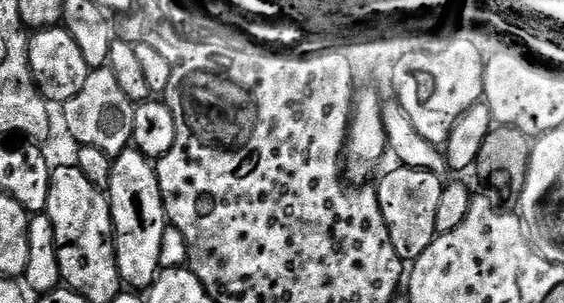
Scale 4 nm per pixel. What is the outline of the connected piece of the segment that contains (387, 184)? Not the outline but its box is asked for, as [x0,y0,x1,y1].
[376,165,444,261]

